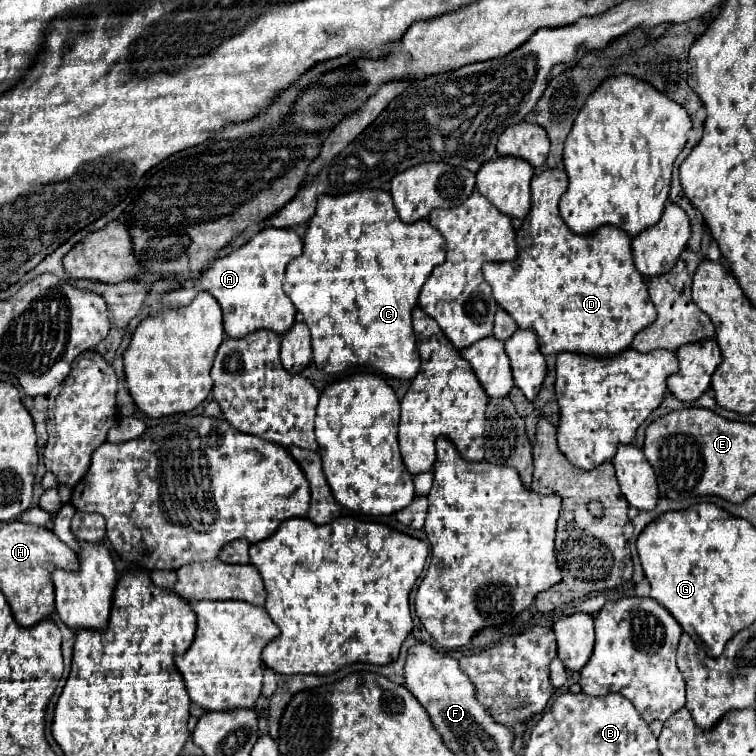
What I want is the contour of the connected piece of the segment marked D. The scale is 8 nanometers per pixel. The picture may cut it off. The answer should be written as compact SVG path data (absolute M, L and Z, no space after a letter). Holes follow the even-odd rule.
M544 169L540 175L536 175L532 179L532 209L528 213L528 217L524 219L524 225L522 225L522 231L518 233L518 239L520 239L520 255L516 261L512 263L484 263L482 267L482 273L484 273L484 279L490 283L492 291L494 291L494 299L496 303L514 317L514 321L518 323L520 329L532 329L536 335L538 335L538 345L540 345L540 353L542 355L558 355L558 353L580 353L580 355L592 355L592 357L614 357L622 351L626 351L634 339L634 335L642 329L646 329L648 325L652 325L656 321L656 307L652 305L650 301L650 295L648 295L648 285L646 285L646 279L638 275L636 267L634 267L634 261L632 261L632 239L616 229L616 227L600 227L600 231L596 231L596 235L574 235L568 225L564 223L564 219L560 217L558 213L558 201L560 197L564 195L568 187L568 179L566 179L566 173L560 171L560 169ZM524 235L530 235L530 243L524 243Z

